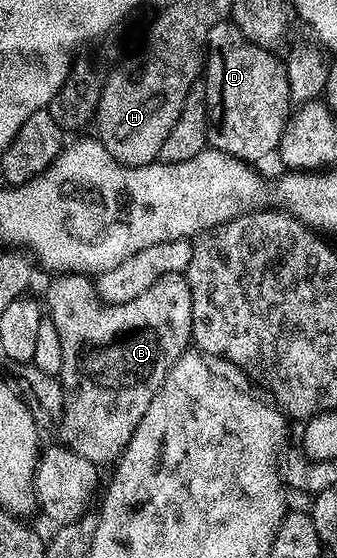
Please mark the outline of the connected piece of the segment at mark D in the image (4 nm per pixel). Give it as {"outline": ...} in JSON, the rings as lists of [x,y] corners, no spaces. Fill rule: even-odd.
{"outline":[[[233,21],[212,25],[212,33],[208,33],[208,54],[204,60],[204,90],[206,118],[210,121],[206,142],[213,150],[227,151],[247,161],[270,154],[273,156],[279,150],[281,135],[286,132],[286,122],[291,116],[292,100],[286,64],[274,54],[271,48],[248,41]]]}

